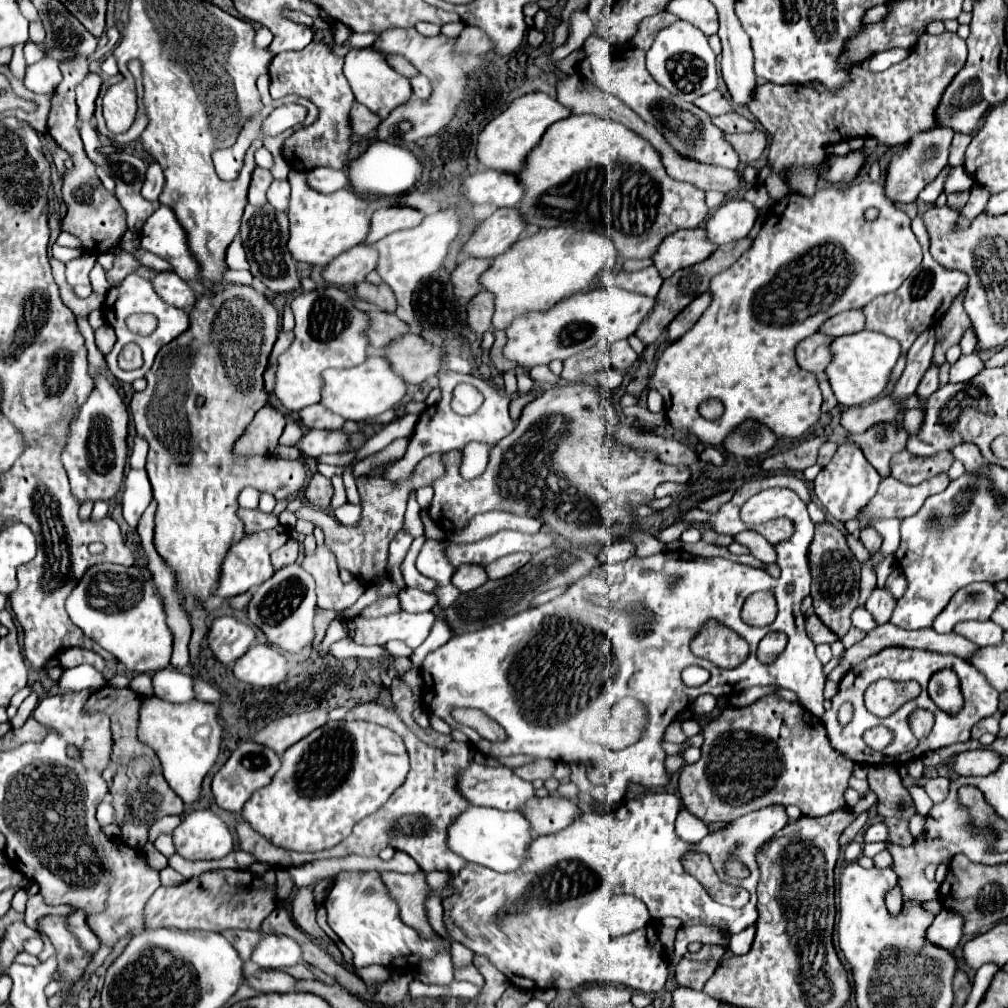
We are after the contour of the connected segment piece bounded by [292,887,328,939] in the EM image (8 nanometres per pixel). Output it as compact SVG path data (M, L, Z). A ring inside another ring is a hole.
M308 887L298 889L292 905L292 915L298 927L308 933L312 939L328 939L328 935L318 927L316 923L316 903L312 897L312 891Z

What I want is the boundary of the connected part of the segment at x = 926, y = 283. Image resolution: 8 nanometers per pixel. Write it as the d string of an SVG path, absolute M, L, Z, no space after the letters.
M916 217L912 221L912 231L918 239L918 243L922 245L922 251L924 251L924 259L920 263L920 267L916 269L916 273L912 273L896 291L892 293L886 293L886 295L880 295L876 299L872 299L862 311L866 315L866 329L870 331L878 331L878 333L884 333L892 339L896 339L902 347L902 355L908 353L910 345L916 341L916 337L934 327L938 323L938 319L942 319L942 315L948 311L950 303L966 289L968 285L968 279L966 279L966 273L960 273L960 271L948 271L944 269L942 265L938 265L932 257L930 257L930 239L928 239L928 233L924 229L924 223L920 217Z

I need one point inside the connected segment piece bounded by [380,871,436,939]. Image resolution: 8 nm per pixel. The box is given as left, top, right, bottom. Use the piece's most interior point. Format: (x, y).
(409, 891)

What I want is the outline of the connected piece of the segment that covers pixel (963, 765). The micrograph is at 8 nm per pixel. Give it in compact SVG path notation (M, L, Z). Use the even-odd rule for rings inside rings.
M964 751L956 755L952 771L956 775L990 775L1000 763L1002 759L994 751Z

